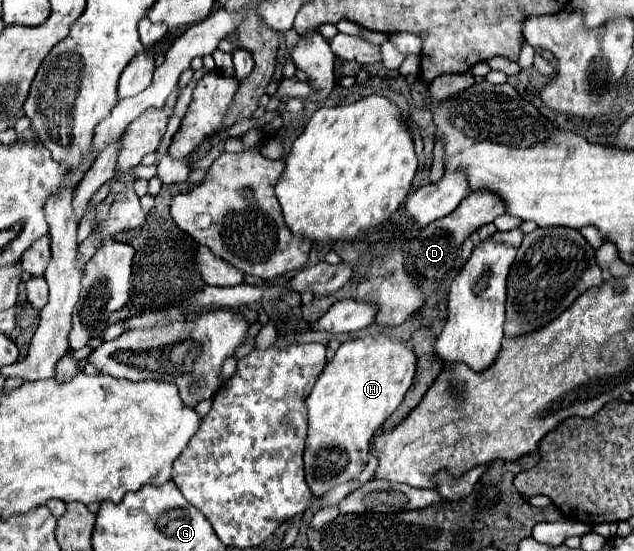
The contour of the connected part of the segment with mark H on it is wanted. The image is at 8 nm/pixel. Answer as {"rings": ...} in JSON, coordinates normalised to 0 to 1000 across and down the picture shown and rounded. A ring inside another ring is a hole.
{"rings":[[[604,604],[544,619],[513,662],[481,735],[487,789],[481,804],[481,873],[497,902],[563,866],[582,833],[582,804],[610,757],[632,735],[655,681],[651,633]]]}

